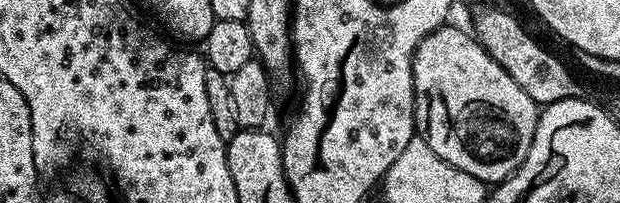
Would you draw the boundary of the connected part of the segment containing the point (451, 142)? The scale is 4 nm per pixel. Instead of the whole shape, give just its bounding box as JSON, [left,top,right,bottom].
[412,26,540,185]

